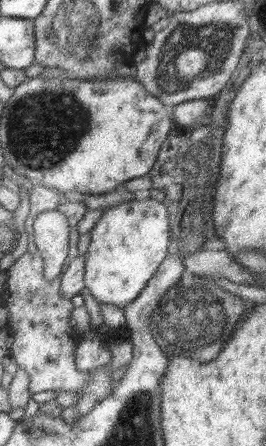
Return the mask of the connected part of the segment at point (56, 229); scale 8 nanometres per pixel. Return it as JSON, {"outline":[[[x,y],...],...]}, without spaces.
{"outline":[[[46,210],[34,219],[34,238],[44,260],[45,280],[53,280],[63,272],[69,252],[70,225],[65,214]]]}

